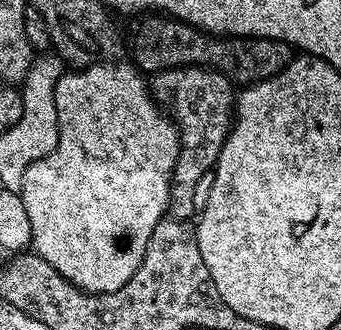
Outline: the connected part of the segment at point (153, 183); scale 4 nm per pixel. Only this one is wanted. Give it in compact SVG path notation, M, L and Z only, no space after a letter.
M106 61L95 63L92 67L66 70L55 85L55 109L59 117L59 141L47 157L35 161L35 165L27 165L23 173L20 195L23 206L27 209L27 221L31 221L31 247L43 261L47 261L67 281L71 281L81 291L89 291L93 295L102 295L123 289L127 281L139 269L143 257L147 253L147 241L151 241L151 233L155 233L155 225L167 214L169 208L169 190L173 188L173 170L181 152L181 135L172 118L159 106L149 89L146 76L136 66L128 62Z

